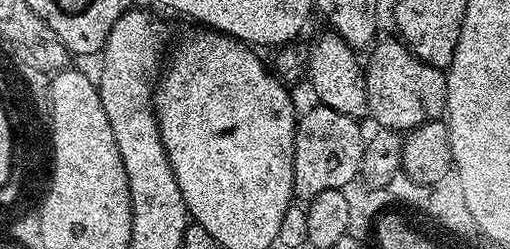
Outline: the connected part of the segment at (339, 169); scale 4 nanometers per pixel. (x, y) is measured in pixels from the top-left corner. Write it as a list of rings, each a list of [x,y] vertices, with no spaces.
[[[312,105],[305,115],[303,112],[297,118],[292,189],[299,198],[301,195],[301,200],[318,197],[318,193],[326,193],[326,189],[341,189],[361,174],[366,132],[360,126],[346,113],[323,105]]]

